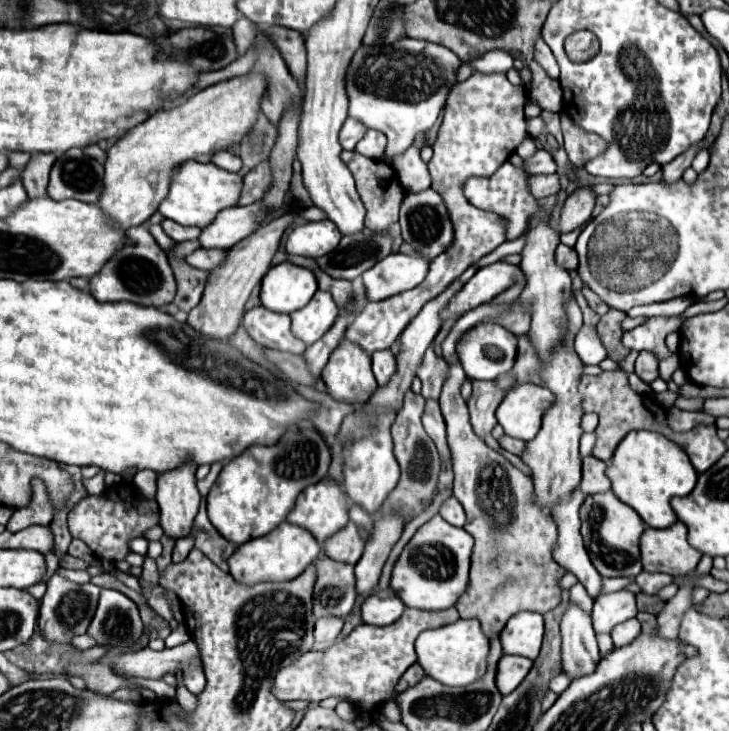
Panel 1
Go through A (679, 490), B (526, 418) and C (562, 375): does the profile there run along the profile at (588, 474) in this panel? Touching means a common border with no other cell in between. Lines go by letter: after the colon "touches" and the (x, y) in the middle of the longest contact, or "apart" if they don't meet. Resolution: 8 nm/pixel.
A: touches (608, 477)
B: apart
C: touches (581, 472)

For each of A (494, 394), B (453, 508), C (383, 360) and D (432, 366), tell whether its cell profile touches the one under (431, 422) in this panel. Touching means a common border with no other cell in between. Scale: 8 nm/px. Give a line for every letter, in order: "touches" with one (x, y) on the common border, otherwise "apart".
A: apart
B: apart
C: apart
D: touches (432, 398)

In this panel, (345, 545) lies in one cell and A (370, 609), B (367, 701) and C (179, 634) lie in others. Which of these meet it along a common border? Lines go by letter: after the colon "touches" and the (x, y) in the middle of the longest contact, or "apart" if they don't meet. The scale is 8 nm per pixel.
A: apart
B: apart
C: apart

